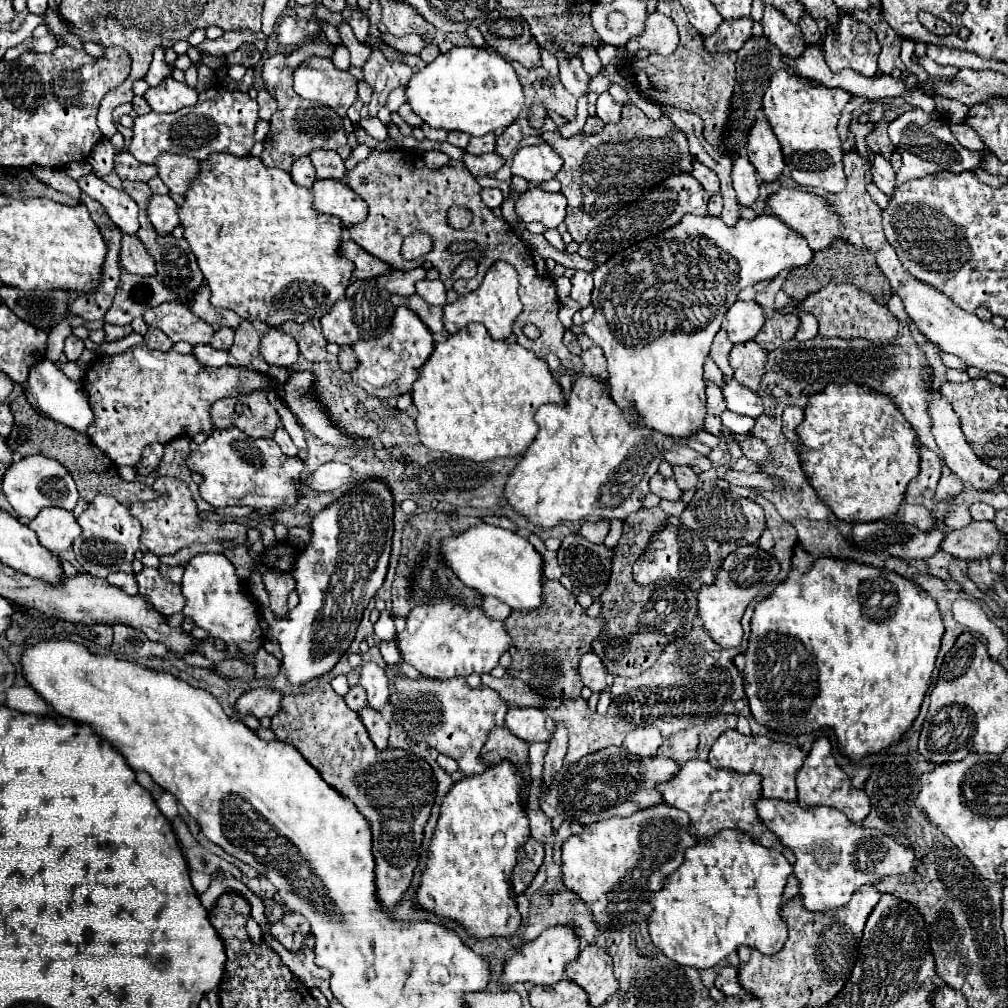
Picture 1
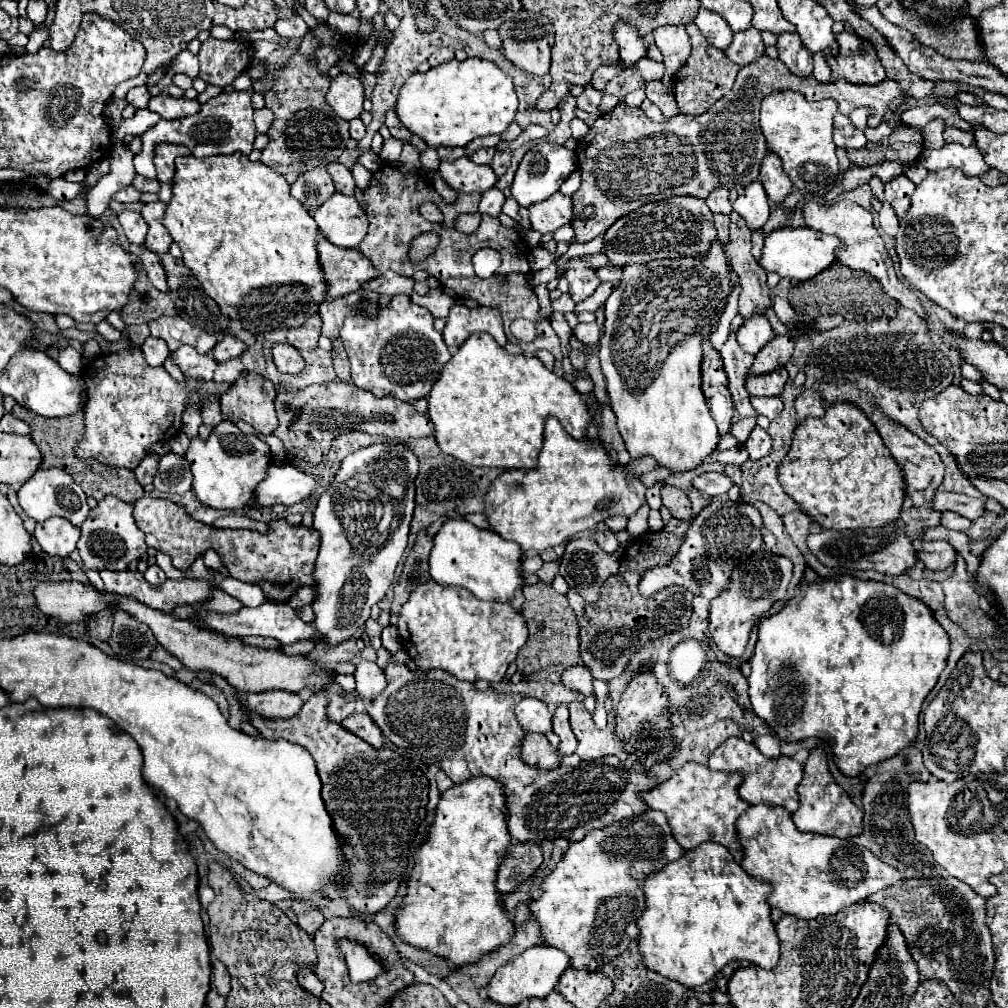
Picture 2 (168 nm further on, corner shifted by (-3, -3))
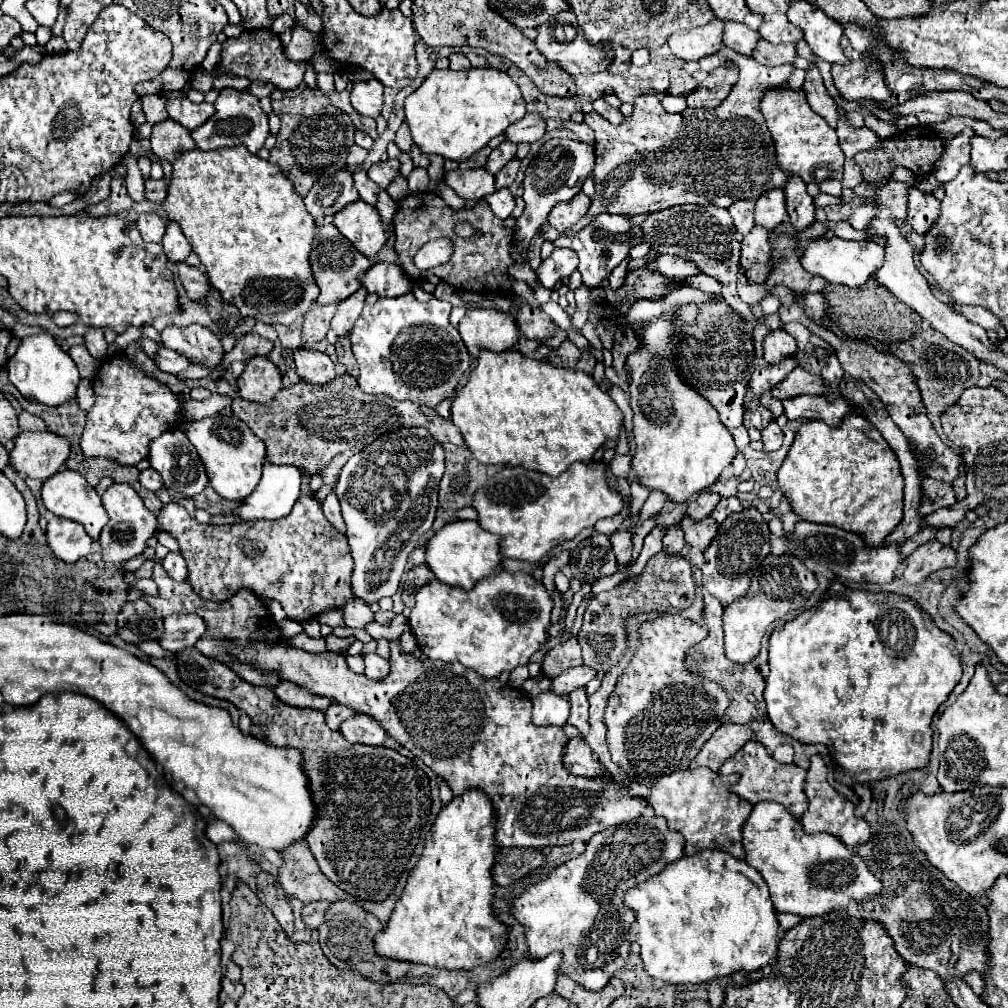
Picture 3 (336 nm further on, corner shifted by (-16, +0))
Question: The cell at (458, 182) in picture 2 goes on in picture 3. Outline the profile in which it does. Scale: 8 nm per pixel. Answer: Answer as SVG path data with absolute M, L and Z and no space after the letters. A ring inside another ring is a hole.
M484 167L478 169L456 169L444 173L446 185L450 185L462 199L472 199L478 201L482 197L488 197L490 193L496 191L494 187L494 175L488 173Z

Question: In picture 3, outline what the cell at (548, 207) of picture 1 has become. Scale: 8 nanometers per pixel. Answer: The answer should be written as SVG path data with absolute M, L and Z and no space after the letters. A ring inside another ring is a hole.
M580 191L572 201L562 201L560 205L552 207L552 213L548 215L548 225L554 227L558 233L564 233L586 215L588 207L590 207L590 197Z

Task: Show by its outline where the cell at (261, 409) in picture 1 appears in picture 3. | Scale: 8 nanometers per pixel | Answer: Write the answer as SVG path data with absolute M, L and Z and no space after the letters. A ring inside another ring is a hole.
M252 357L238 379L238 393L244 401L260 405L272 403L276 393L284 389L278 367L268 357Z

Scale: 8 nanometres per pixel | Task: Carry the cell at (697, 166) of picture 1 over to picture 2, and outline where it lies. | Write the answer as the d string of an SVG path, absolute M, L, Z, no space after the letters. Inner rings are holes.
M717 188L715 192L711 192L711 196L705 202L713 214L727 214L729 216L733 212L733 206L729 202L729 190L725 190L725 188Z

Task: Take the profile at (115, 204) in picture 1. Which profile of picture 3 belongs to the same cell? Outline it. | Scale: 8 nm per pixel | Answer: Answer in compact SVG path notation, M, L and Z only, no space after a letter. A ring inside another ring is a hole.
M142 213L136 221L138 231L146 243L160 243L164 235L164 221L158 213Z

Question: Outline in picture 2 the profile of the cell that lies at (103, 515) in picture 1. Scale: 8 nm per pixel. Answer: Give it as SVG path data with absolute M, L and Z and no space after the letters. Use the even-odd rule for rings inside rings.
M105 496L91 512L87 522L81 526L81 538L77 550L83 566L91 570L127 570L131 560L139 560L147 552L143 532L133 520L133 506L119 500L117 496Z

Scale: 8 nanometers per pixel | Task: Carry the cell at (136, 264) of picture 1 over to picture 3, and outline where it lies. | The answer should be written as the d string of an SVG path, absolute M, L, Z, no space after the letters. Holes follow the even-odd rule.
M176 263L176 267L178 267L178 279L180 279L182 287L186 289L186 295L192 301L200 301L208 291L206 275L200 269L190 267L186 263Z

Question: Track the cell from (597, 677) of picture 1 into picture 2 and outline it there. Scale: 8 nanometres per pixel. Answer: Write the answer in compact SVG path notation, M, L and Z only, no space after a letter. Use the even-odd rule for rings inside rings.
M577 664L577 666L573 666L573 668L567 668L567 670L561 674L561 682L563 682L563 686L569 688L569 690L583 692L583 696L593 694L593 676L591 676L591 672L587 672L587 668L583 668L581 664Z

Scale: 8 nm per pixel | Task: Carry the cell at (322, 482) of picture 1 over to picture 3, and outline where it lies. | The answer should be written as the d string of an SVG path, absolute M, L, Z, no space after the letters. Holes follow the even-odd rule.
M266 463L258 487L244 499L242 507L232 511L244 521L286 517L302 493L302 473L294 465Z

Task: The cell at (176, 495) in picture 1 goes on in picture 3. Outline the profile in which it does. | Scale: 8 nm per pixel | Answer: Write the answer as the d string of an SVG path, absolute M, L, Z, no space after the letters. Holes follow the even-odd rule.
M302 473L302 497L296 501L292 513L282 517L280 521L250 521L250 523L236 523L236 525L204 525L198 523L188 511L178 503L166 503L156 521L158 529L170 533L178 545L180 553L188 565L188 581L194 591L210 601L224 601L236 593L236 589L250 589L256 595L276 599L282 609L286 611L288 619L294 621L308 621L320 615L326 609L340 609L352 595L350 589L350 575L352 575L352 557L346 537L332 527L330 521L322 515L320 503L308 491L308 473Z

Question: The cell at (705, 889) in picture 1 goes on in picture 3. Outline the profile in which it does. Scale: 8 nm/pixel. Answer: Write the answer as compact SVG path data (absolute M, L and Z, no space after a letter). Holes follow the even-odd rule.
M704 849L696 855L690 855L690 857L682 857L678 861L674 861L672 865L668 865L664 871L660 871L658 875L650 877L648 881L640 883L640 885L634 885L626 897L624 897L624 903L628 907L632 907L636 911L636 921L632 923L632 933L630 933L630 939L632 943L636 943L640 947L640 955L642 955L642 961L644 961L644 969L650 977L654 979L660 979L660 981L666 981L666 983L706 983L706 981L712 981L714 977L726 977L734 971L756 971L756 969L762 969L766 965L774 965L776 959L778 959L778 929L780 929L780 923L778 923L778 917L776 917L776 911L772 907L772 901L770 901L770 893L768 893L768 887L764 885L764 879L760 877L760 873L750 867L746 861L740 861L736 857L732 857L730 853L724 853L720 849Z

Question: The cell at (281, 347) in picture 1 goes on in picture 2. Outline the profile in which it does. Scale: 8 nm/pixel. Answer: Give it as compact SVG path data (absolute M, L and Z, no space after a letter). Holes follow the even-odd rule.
M275 344L273 346L273 360L279 372L287 374L299 374L305 368L305 360L299 354L297 348L291 348L291 344Z

